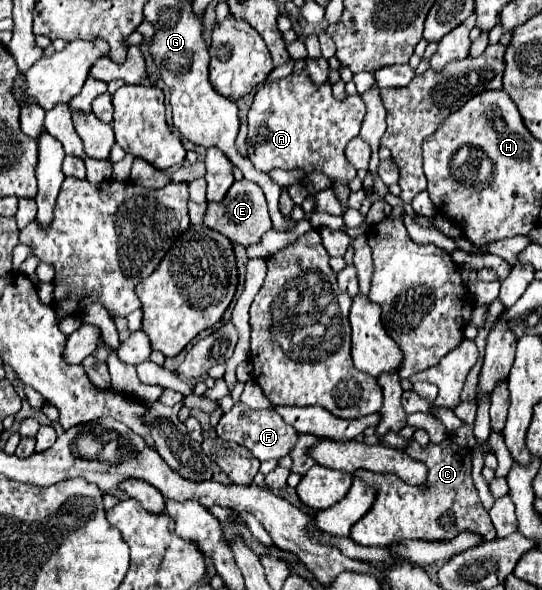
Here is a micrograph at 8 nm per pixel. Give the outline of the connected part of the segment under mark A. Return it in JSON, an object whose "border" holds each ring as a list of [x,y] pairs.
{"border":[[[307,72],[291,74],[273,84],[259,86],[247,116],[249,160],[261,172],[269,172],[271,168],[301,168],[305,174],[321,172],[335,180],[337,200],[347,206],[351,192],[349,182],[357,172],[345,158],[345,146],[359,134],[363,116],[365,104],[361,96],[355,94],[339,102],[331,94],[331,84],[317,86],[311,82]]]}

